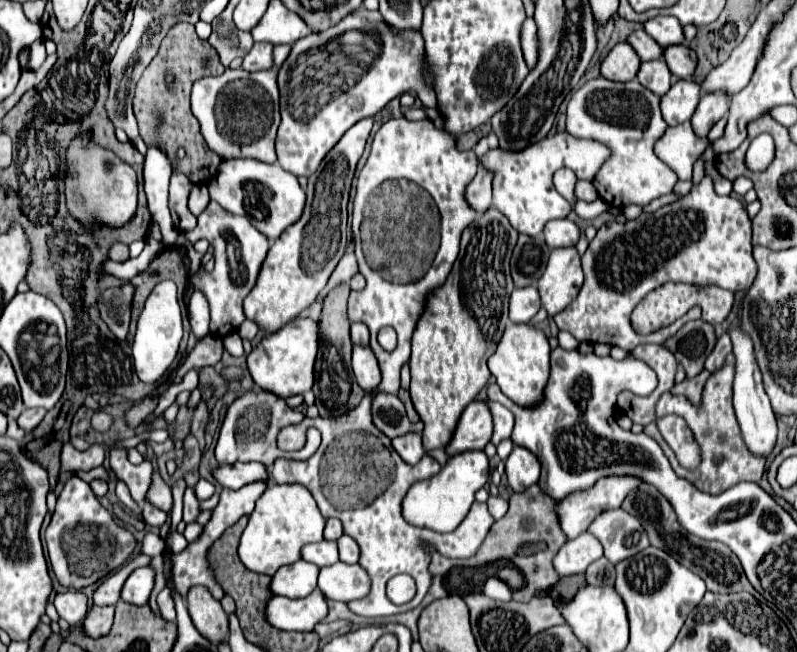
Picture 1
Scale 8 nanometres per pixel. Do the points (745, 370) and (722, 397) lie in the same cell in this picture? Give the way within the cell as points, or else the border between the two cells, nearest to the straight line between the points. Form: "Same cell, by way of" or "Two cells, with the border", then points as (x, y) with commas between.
Two cells, with the border (731, 353), (734, 354), (735, 357), (733, 397), (734, 411), (742, 432), (742, 437), (744, 438), (746, 445), (749, 447), (749, 450)

